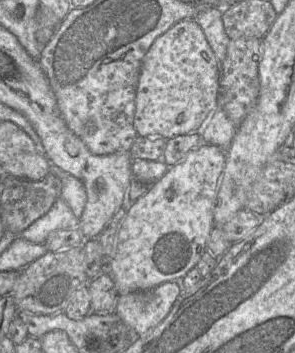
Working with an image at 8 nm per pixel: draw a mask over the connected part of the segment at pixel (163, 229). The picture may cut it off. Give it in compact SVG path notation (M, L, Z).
M204 143L189 152L182 161L169 167L145 195L127 204L127 214L118 233L115 256L106 270L111 274L119 295L149 290L164 282L178 280L196 267L207 250L209 236L215 226L213 212L225 161L226 151Z

